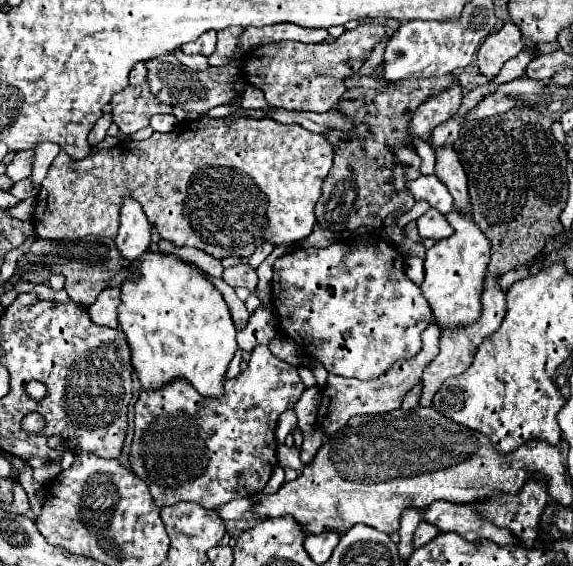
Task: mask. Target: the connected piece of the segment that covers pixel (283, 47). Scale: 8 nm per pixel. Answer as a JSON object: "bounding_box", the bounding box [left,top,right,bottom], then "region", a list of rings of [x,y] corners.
{"bounding_box":[243,25,385,113],"region":[[[359,25],[353,31],[345,31],[335,43],[297,43],[279,41],[257,47],[245,55],[243,77],[247,83],[255,85],[265,93],[271,107],[287,111],[313,111],[323,113],[337,107],[339,97],[345,93],[343,79],[351,77],[367,61],[375,43],[385,37],[385,27],[379,25]]]}

